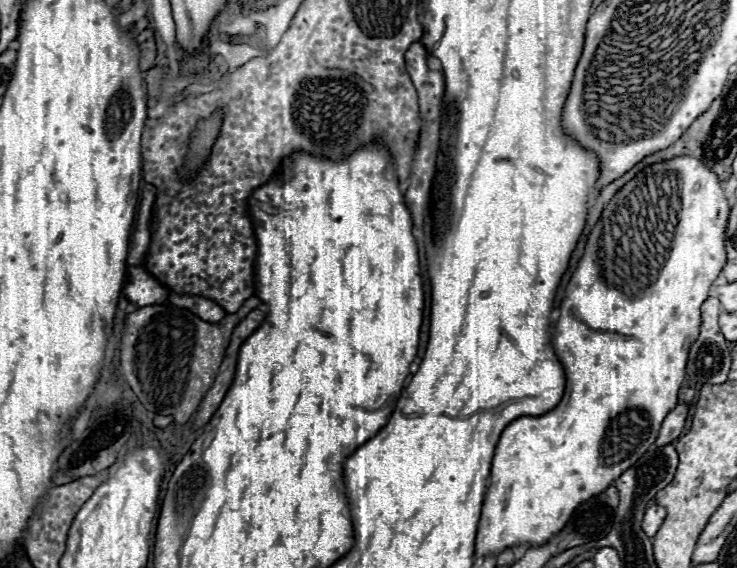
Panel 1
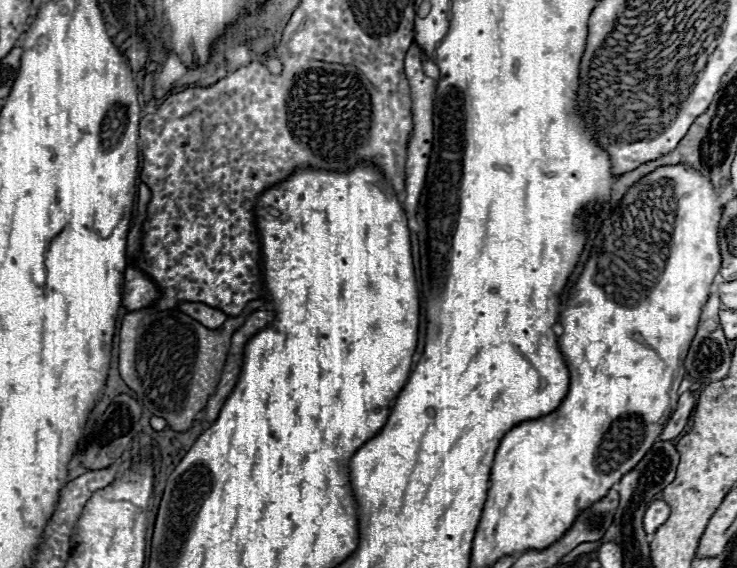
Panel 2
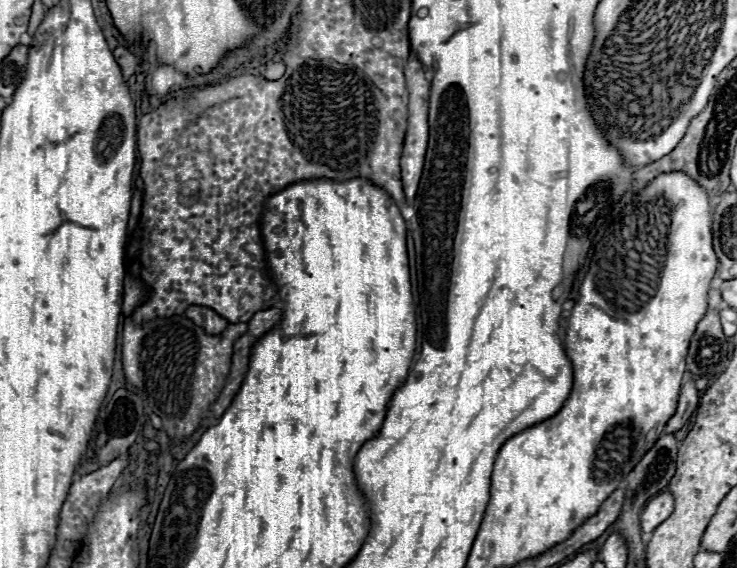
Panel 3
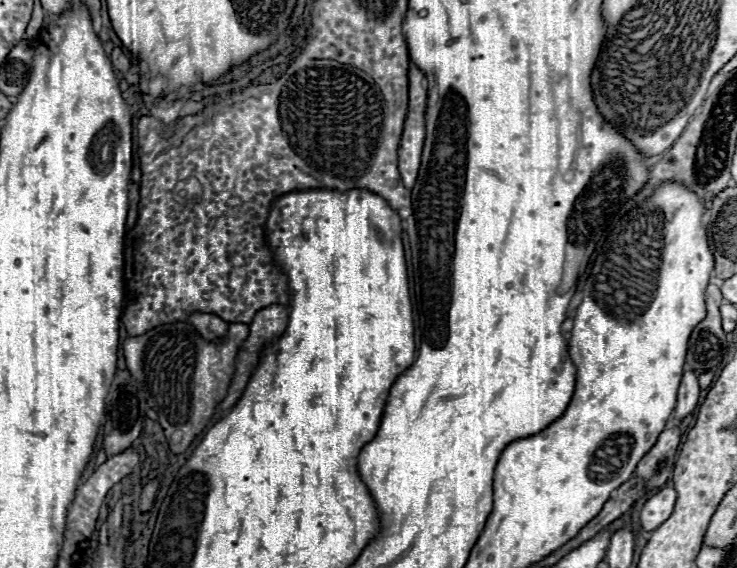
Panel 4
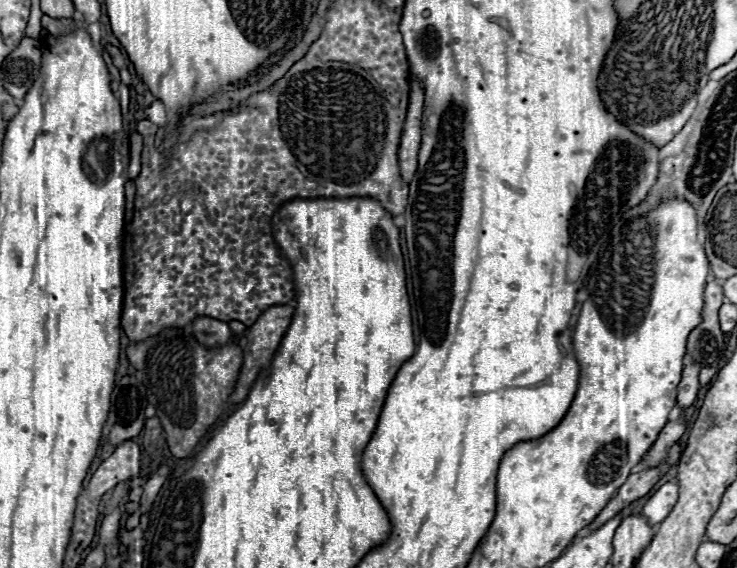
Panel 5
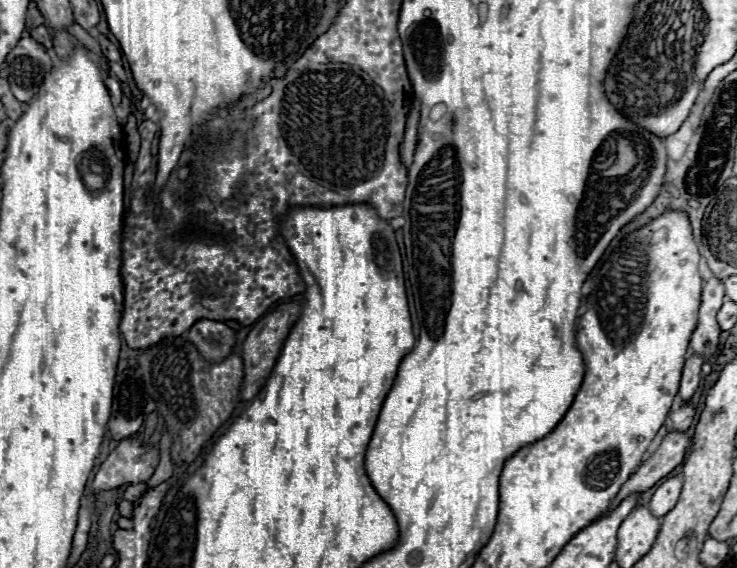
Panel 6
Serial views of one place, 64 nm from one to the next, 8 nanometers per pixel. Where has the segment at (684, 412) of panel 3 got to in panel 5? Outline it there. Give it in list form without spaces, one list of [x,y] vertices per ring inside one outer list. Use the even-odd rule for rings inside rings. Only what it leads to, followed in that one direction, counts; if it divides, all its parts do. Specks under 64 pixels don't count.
[[[694,362],[694,364],[688,364],[684,366],[684,372],[682,372],[682,380],[680,380],[680,386],[678,386],[678,404],[680,408],[688,408],[694,404],[696,400],[696,394],[698,394],[698,372],[700,372],[702,364]]]

